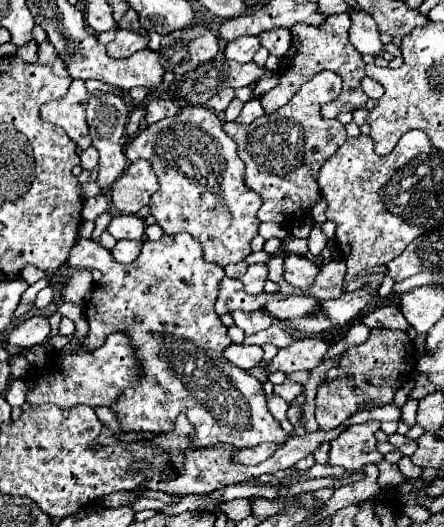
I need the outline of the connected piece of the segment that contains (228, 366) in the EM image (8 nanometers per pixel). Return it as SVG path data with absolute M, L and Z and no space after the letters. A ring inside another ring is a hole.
M179 232L179 234L175 234L175 236L163 234L163 238L159 238L159 240L145 240L139 258L137 258L135 262L127 264L127 266L115 264L115 260L111 258L111 252L109 252L107 248L99 246L97 242L93 242L93 240L77 240L75 246L71 248L71 254L69 254L67 264L69 264L71 268L97 268L97 270L103 272L103 278L101 278L101 280L95 284L95 288L93 288L91 300L85 304L85 314L87 314L89 328L91 328L91 330L89 330L89 336L85 338L85 348L87 348L87 350L97 350L97 348L101 348L101 346L105 344L105 340L107 340L109 334L123 332L123 334L131 340L131 346L133 346L135 352L137 352L137 364L139 364L139 368L143 368L143 370L141 370L141 380L139 380L139 384L133 386L131 390L121 392L119 402L115 402L115 404L111 406L111 410L115 412L115 416L117 416L119 426L121 426L123 432L167 432L167 430L173 428L177 414L183 412L183 414L187 414L187 418L191 420L191 424L193 424L195 430L197 430L193 442L195 442L199 448L217 446L217 444L229 444L229 446L233 446L233 448L251 448L251 446L257 446L257 444L261 444L261 442L273 442L273 444L283 444L283 442L287 442L287 438L289 438L291 434L287 434L287 432L281 428L281 424L271 416L271 412L269 412L269 408L267 408L267 402L265 402L263 384L261 384L257 378L253 378L249 372L239 370L235 364L231 364L231 362L227 362L227 360L223 358L223 350L231 344L231 338L229 338L229 334L227 334L227 326L221 322L219 314L215 314L213 306L215 306L215 298L217 298L217 294L219 294L219 280L225 276L225 272L223 272L221 266L209 264L209 262L203 260L203 250L201 250L199 242L195 242L195 238L191 238L187 232Z

